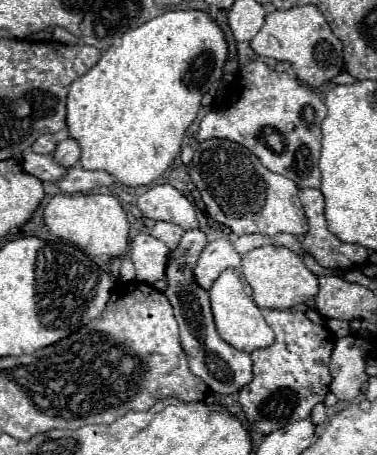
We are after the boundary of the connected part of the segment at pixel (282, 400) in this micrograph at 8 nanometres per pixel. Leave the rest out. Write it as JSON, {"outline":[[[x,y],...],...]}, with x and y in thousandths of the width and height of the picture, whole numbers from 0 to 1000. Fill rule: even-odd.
{"outline":[[[703,684],[703,705],[729,727],[729,754],[666,776],[676,833],[634,859],[634,890],[655,925],[692,956],[708,956],[714,947],[729,947],[735,938],[751,938],[761,930],[782,930],[788,921],[814,921],[825,899],[862,877],[862,864],[873,859],[878,842],[873,785],[883,776],[889,745],[889,736],[873,723],[820,705],[809,684]]]}

